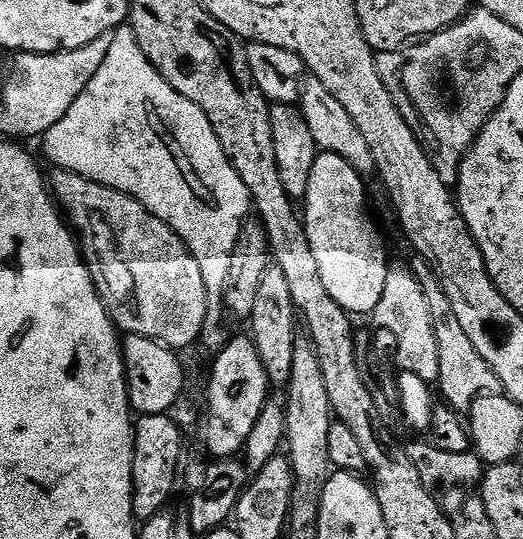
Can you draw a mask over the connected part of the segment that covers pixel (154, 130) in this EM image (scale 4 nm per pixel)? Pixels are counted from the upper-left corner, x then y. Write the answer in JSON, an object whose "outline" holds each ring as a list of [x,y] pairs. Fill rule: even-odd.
{"outline":[[[119,26],[112,34],[108,56],[100,64],[96,76],[88,80],[88,88],[76,96],[68,115],[70,146],[50,146],[46,158],[60,170],[71,170],[93,182],[104,184],[122,194],[131,194],[149,214],[168,224],[181,236],[183,244],[196,256],[204,272],[204,284],[211,307],[223,305],[230,281],[230,257],[236,248],[240,228],[251,213],[250,193],[240,180],[236,168],[228,160],[208,116],[192,100],[180,96],[168,80],[144,56],[134,35],[133,26]]]}

